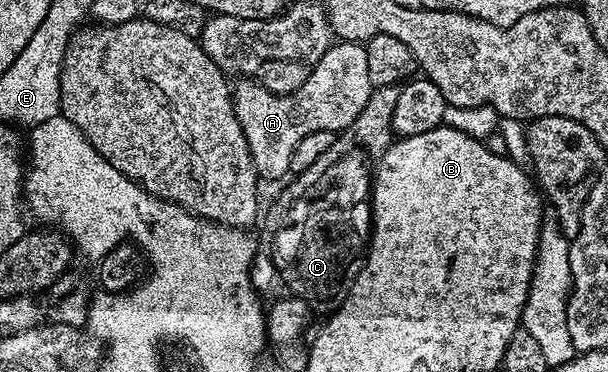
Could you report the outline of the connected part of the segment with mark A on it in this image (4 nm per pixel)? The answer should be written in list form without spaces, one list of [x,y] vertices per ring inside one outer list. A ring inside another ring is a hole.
[[[336,42],[328,49],[326,55],[309,71],[306,82],[295,94],[290,96],[274,96],[255,79],[244,78],[235,85],[231,93],[232,105],[236,111],[238,122],[242,126],[242,134],[246,134],[246,146],[250,146],[250,158],[256,167],[257,177],[276,180],[279,176],[291,173],[290,160],[298,142],[309,137],[314,131],[332,131],[339,134],[343,128],[348,128],[358,114],[362,114],[362,106],[372,93],[370,70],[366,68],[366,50],[360,42]]]

